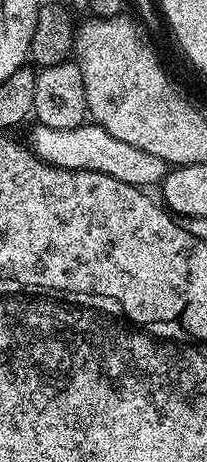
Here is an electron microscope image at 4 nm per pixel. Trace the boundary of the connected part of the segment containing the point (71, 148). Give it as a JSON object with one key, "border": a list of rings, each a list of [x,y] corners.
{"border":[[[84,122],[76,128],[58,128],[32,123],[31,133],[26,143],[29,151],[38,160],[51,164],[54,168],[68,168],[74,172],[100,172],[109,174],[109,178],[117,178],[117,182],[125,182],[134,188],[150,189],[150,184],[162,185],[168,174],[169,165],[153,154],[145,154],[145,150],[137,150],[137,146],[129,146],[129,142],[121,142],[121,138],[113,138],[109,130],[105,130],[94,122]]]}

